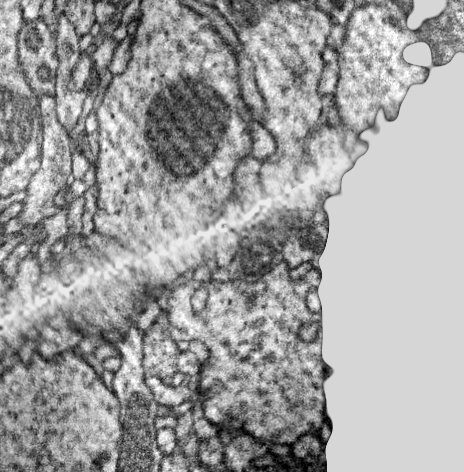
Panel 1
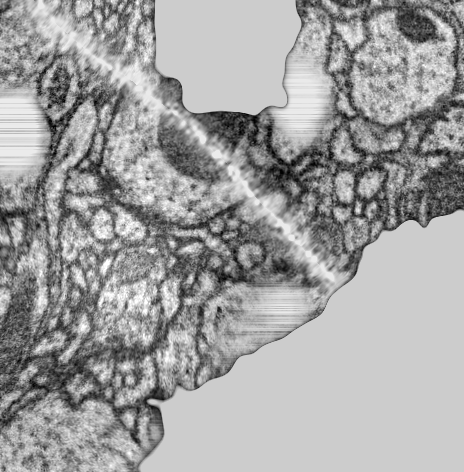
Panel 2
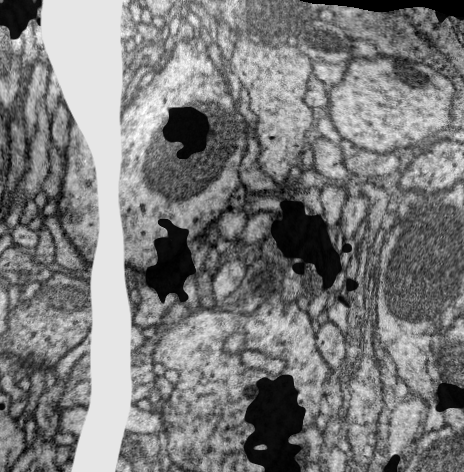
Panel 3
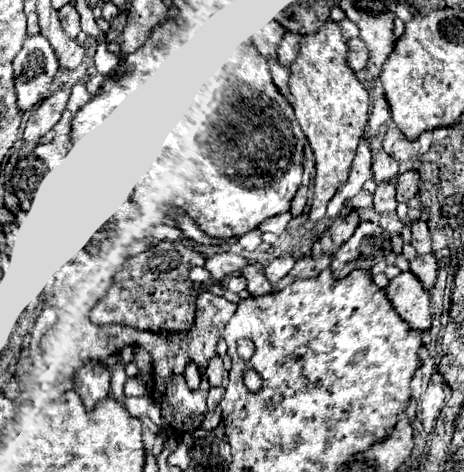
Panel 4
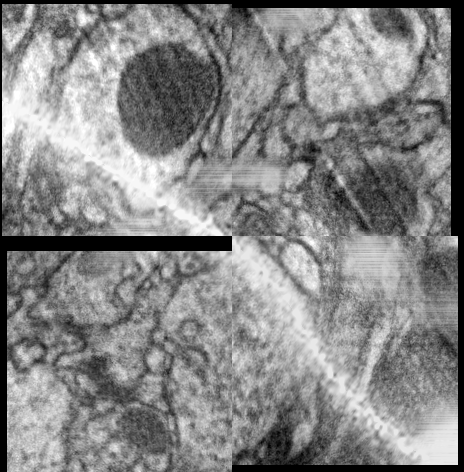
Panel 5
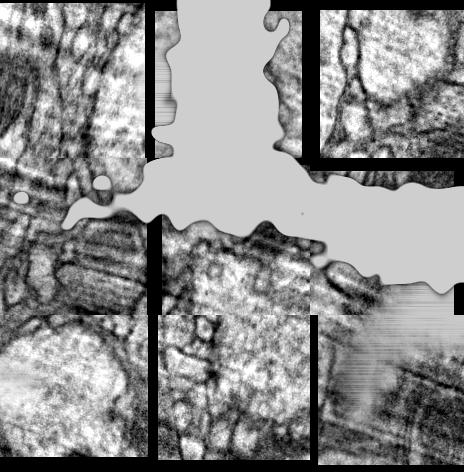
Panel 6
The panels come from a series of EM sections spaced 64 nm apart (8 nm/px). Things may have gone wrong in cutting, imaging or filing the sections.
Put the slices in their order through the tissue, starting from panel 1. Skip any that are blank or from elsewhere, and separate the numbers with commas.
1, 6, 3, 2, 5, 4

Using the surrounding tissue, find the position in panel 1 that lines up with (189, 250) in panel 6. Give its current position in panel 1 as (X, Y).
(174, 277)

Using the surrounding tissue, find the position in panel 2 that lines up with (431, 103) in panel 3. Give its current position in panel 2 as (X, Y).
(430, 56)

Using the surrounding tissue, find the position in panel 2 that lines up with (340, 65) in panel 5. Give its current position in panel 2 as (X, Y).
(383, 79)

